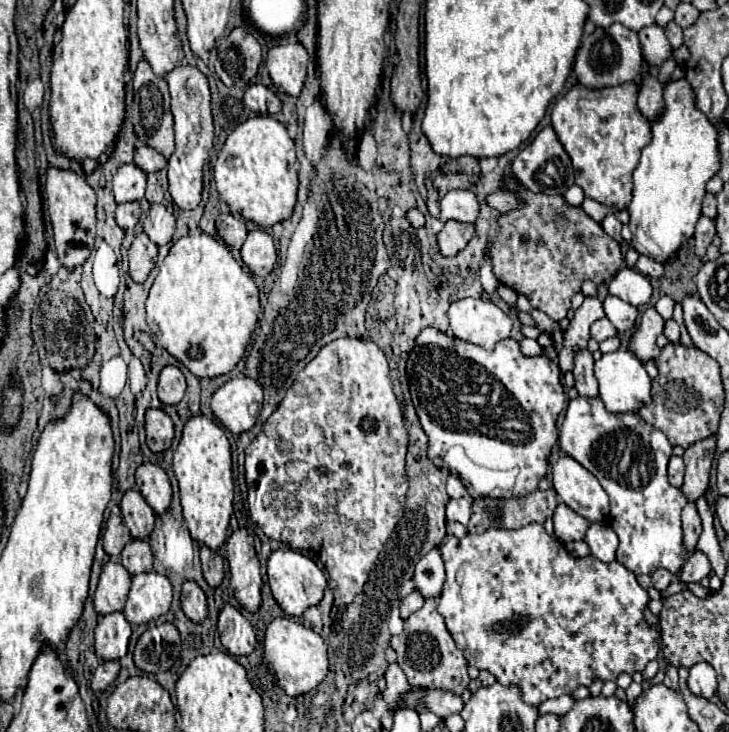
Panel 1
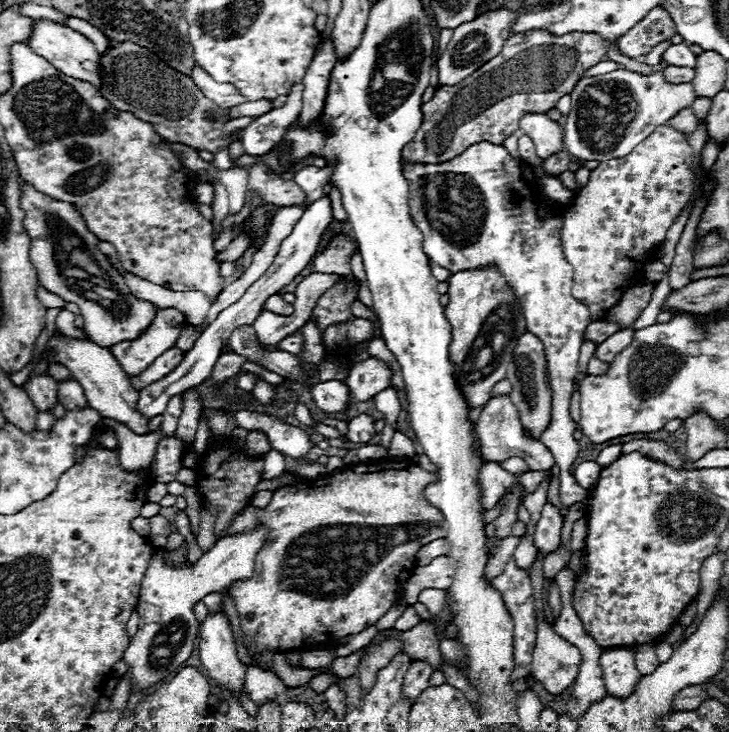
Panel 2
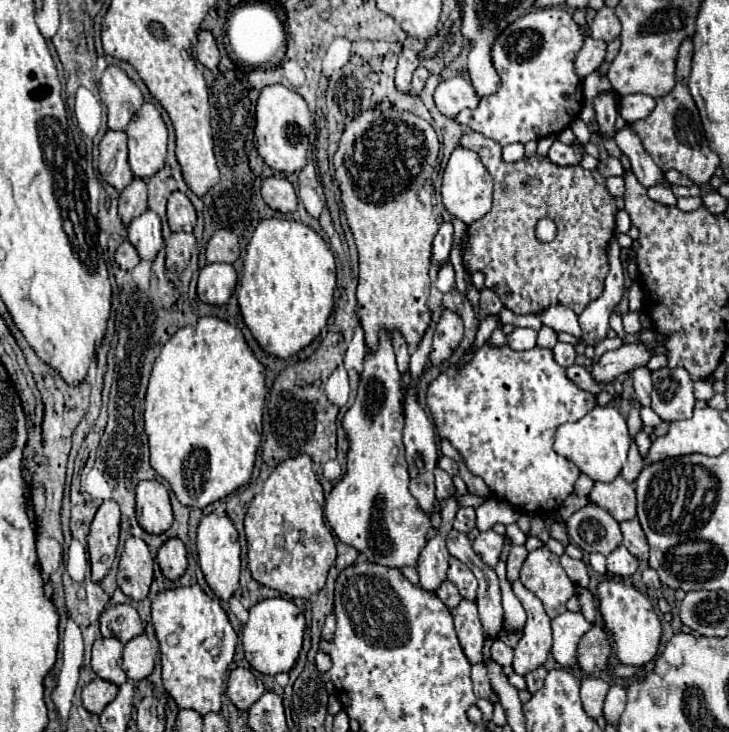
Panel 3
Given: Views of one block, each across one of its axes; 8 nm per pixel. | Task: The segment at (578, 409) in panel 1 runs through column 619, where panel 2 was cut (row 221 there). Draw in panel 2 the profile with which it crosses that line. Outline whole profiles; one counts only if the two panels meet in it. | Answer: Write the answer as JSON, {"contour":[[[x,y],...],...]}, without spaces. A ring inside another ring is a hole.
{"contour":[[[480,142],[466,148],[458,158],[442,164],[418,164],[408,162],[402,158],[402,172],[408,180],[410,188],[410,216],[414,224],[422,232],[422,248],[426,256],[450,272],[478,268],[494,262],[508,284],[514,286],[516,296],[520,298],[522,312],[526,318],[528,332],[544,344],[548,374],[550,374],[550,388],[552,388],[552,424],[542,434],[542,444],[554,454],[556,464],[560,466],[560,500],[566,506],[582,502],[586,498],[586,490],[578,486],[574,476],[570,474],[570,466],[578,456],[578,442],[574,440],[572,432],[576,430],[576,422],[570,418],[570,398],[574,392],[574,376],[578,368],[578,354],[582,346],[582,334],[586,326],[592,322],[590,312],[584,304],[572,298],[572,266],[562,254],[560,246],[560,228],[562,228],[562,214],[548,218],[544,224],[536,218],[536,200],[532,188],[524,182],[520,174],[520,166],[512,160],[508,150],[502,144]]]}

